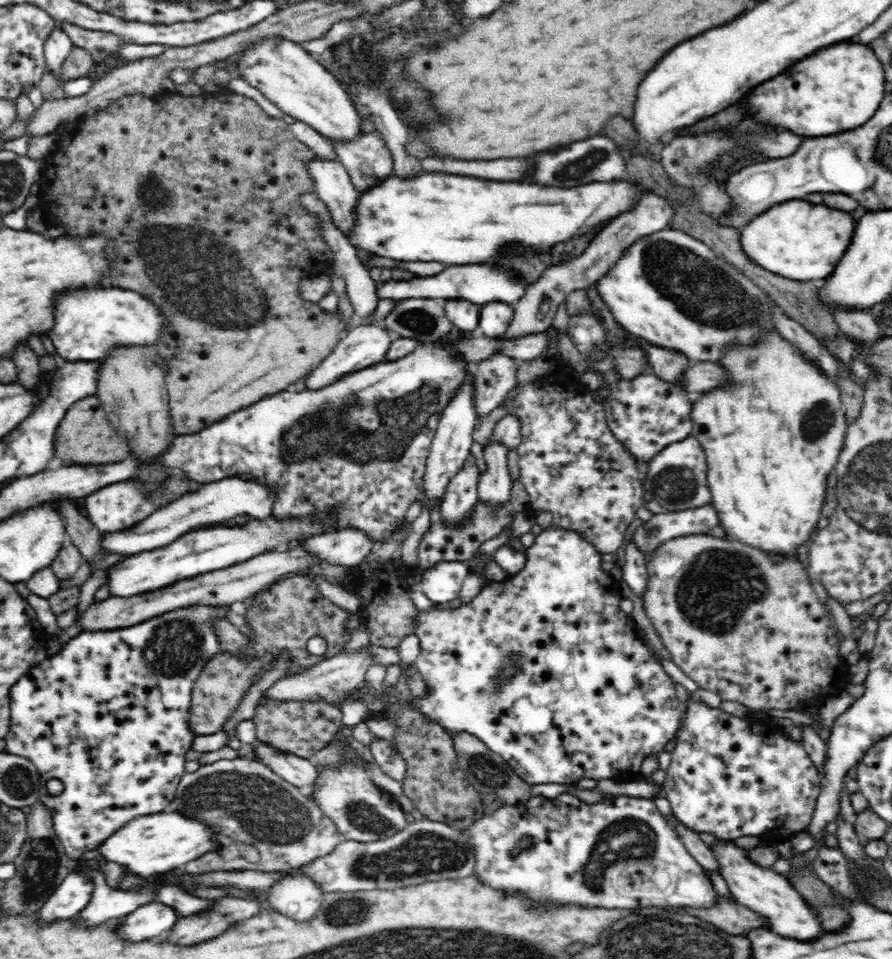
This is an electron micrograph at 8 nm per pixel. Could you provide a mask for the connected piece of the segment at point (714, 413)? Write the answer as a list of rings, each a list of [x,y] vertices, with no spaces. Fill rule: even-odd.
[[[776,331],[768,334],[770,342],[766,348],[742,348],[740,345],[736,348],[738,354],[734,360],[724,358],[726,364],[718,365],[728,371],[726,376],[726,386],[714,388],[710,392],[704,392],[693,397],[693,406],[690,418],[692,419],[691,434],[694,435],[702,445],[706,453],[707,484],[711,492],[711,505],[714,507],[719,518],[719,524],[725,530],[725,538],[735,540],[741,544],[757,548],[758,551],[766,552],[767,555],[794,556],[798,546],[807,544],[812,540],[815,533],[818,520],[821,518],[821,510],[824,506],[827,482],[829,474],[834,471],[835,462],[838,460],[839,450],[843,444],[843,438],[846,434],[848,420],[845,418],[845,410],[840,400],[840,389],[837,387],[836,380],[830,380],[814,363],[808,360],[800,351],[796,351],[790,343]]]

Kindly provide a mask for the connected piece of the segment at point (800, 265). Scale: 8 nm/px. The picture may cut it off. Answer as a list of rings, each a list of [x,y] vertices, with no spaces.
[[[804,200],[773,205],[740,230],[741,250],[764,271],[789,280],[822,280],[834,272],[846,240],[854,232],[850,214]]]

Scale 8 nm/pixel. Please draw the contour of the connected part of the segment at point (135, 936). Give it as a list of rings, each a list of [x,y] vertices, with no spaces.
[[[160,902],[144,904],[142,908],[134,910],[124,918],[122,926],[118,928],[118,934],[122,936],[122,940],[128,940],[128,942],[158,938],[172,928],[176,918],[178,918],[176,912],[172,912],[168,906]]]

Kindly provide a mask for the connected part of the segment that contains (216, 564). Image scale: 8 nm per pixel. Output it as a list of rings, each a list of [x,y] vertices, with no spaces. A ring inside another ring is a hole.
[[[268,516],[264,520],[253,518],[244,525],[220,524],[220,526],[207,527],[210,530],[202,528],[190,531],[160,548],[130,555],[108,570],[106,586],[109,594],[120,596],[120,599],[130,599],[130,596],[164,588],[186,577],[236,566],[253,556],[272,551],[278,545],[288,544],[294,540],[294,532],[282,532],[278,524],[270,524],[270,517],[275,516]]]

